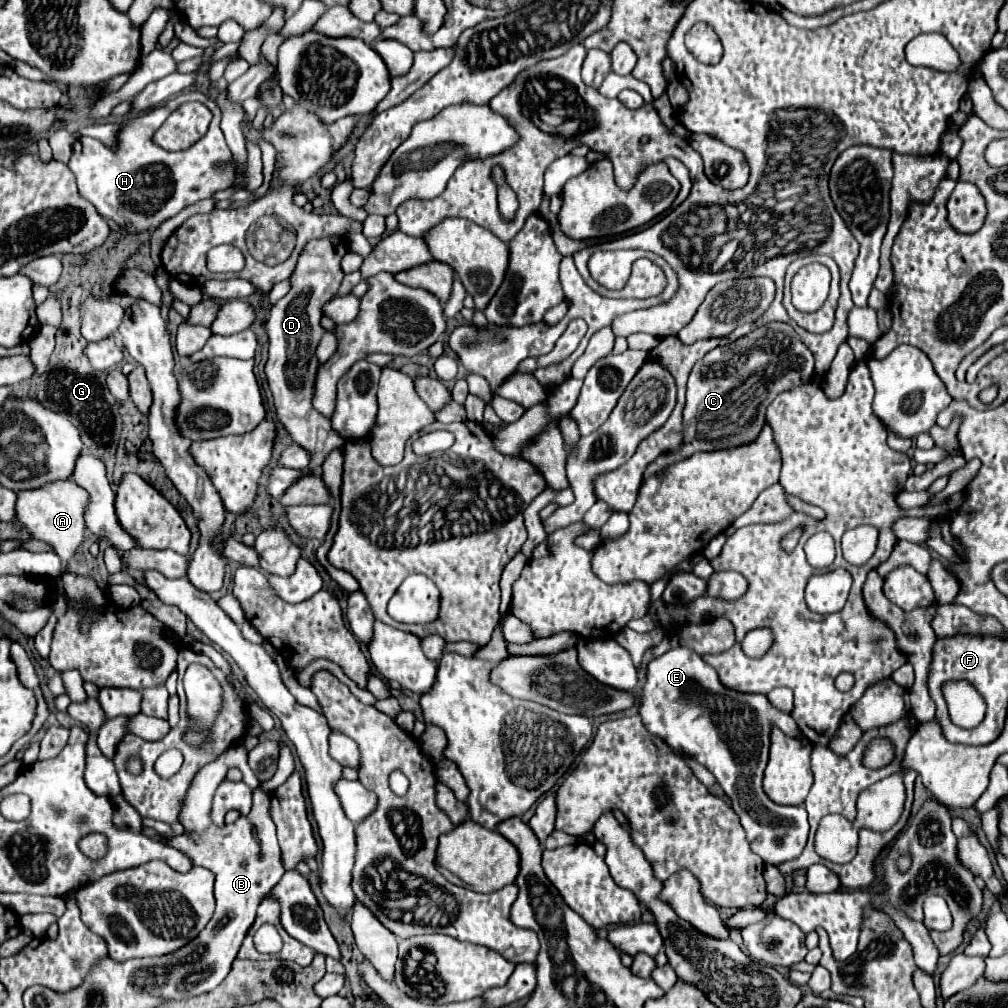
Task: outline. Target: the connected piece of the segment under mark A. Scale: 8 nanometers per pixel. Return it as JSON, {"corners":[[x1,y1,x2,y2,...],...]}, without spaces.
{"corners":[[54,481,34,491,20,491,16,501,16,513,22,525,28,527,28,531,34,535,34,539,44,541,54,547,54,551,60,555,60,559,66,563,74,557,76,549,80,547,86,531,84,513,88,507,88,495,86,491,74,483,74,481]]}

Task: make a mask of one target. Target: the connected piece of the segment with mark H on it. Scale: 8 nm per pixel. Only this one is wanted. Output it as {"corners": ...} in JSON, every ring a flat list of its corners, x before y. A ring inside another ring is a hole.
{"corners":[[200,91,180,93,143,115,128,119,118,134,118,151,108,149,92,137,82,137,72,147,72,159,68,163,76,177,78,193,88,199,102,217,114,221,118,227,124,225,128,233,140,233,160,227,166,219,180,213,184,207,208,199,214,193,228,189,234,179,232,153,226,147,220,131,218,105],[186,101,200,101,212,111,212,123,208,133,186,151,166,151,154,145,152,136,168,118,169,114]]}

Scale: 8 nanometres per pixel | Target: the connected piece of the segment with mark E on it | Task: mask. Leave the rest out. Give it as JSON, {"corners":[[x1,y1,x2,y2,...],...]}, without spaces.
{"corners":[[678,647,648,663,640,717,652,735,662,737,670,747,684,751,716,777,746,829,752,851,760,855,764,863,776,865,796,859,808,839,806,809,802,805,782,807,770,801,762,791,770,729,776,725,788,737,796,737,800,731,792,715,772,707,766,695,742,695,740,691,722,687,716,671,702,661,696,651]]}

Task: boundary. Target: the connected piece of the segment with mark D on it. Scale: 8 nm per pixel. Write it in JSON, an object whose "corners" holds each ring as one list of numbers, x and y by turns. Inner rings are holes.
{"corners":[[318,239,310,241,298,259,296,271,292,273,292,289,270,309,270,317,266,321,266,331,270,337,270,351,268,351,268,363,266,363,266,377,274,395,274,405,278,411,278,419,284,423,288,433,292,435,294,443,302,445,310,451,312,461,310,469,322,465,326,455,334,449,344,445,346,439,338,435,330,427,330,419,320,415,312,407,312,395,314,395,314,379,320,367,320,361,316,359,316,347,326,329,320,325,322,305,330,301,340,283,342,283,342,269,340,269,342,257,336,253,336,245,332,239]]}

